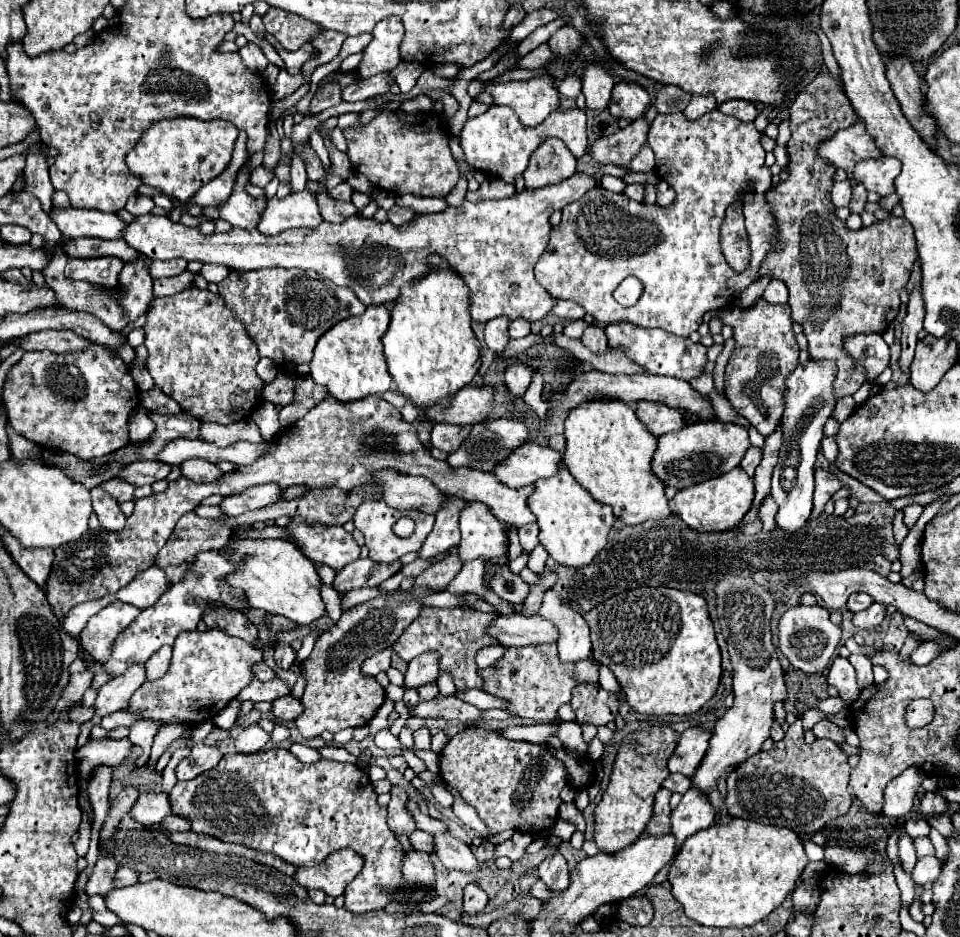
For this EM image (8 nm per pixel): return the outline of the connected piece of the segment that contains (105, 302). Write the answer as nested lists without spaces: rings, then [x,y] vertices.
[[[56,251],[56,255],[52,255],[52,263],[48,263],[42,273],[46,283],[58,293],[60,303],[64,303],[68,309],[90,311],[92,315],[102,319],[104,325],[108,325],[112,331],[122,331],[128,323],[124,323],[124,311],[120,311],[120,305],[114,299],[108,299],[108,295],[96,285],[68,279],[64,275],[66,261],[68,255],[60,255],[60,251]]]

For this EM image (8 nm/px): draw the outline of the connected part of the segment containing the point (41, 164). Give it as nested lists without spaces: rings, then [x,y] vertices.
[[[42,151],[26,155],[24,177],[26,177],[24,191],[36,195],[42,203],[42,209],[48,213],[52,209],[54,187],[50,183],[50,175],[48,175],[48,161],[46,161],[46,155]]]

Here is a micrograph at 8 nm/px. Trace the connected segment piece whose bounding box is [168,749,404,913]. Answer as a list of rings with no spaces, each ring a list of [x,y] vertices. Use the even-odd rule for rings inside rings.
[[[264,749],[250,755],[224,755],[212,771],[206,771],[204,775],[190,781],[178,781],[174,789],[168,793],[172,813],[188,819],[192,831],[212,835],[220,841],[240,843],[256,851],[274,853],[296,867],[320,865],[332,851],[352,847],[356,853],[364,857],[362,873],[346,887],[344,893],[344,907],[352,913],[384,909],[390,901],[394,901],[394,897],[400,899],[400,895],[404,895],[400,889],[400,883],[404,883],[404,851],[386,825],[386,807],[380,807],[376,803],[376,797],[378,795],[374,793],[366,771],[362,771],[360,767],[352,763],[338,763],[326,759],[306,765],[286,749]]]

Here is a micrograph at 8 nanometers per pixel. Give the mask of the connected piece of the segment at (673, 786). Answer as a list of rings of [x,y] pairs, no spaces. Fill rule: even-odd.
[[[672,773],[666,781],[664,781],[664,787],[666,789],[670,789],[670,791],[674,791],[674,793],[686,793],[688,789],[690,789],[690,779],[688,777],[684,777],[684,775],[680,775],[680,773]]]

